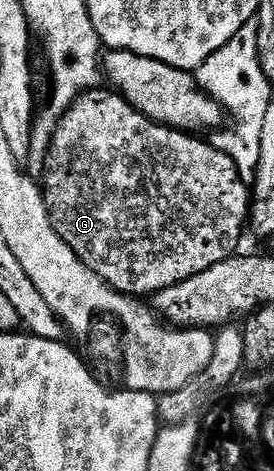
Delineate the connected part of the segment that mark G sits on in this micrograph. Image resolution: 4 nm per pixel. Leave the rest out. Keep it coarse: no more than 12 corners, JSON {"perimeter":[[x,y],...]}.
{"perimeter":[[87,89],[52,130],[52,227],[139,299],[237,250],[213,143]]}

